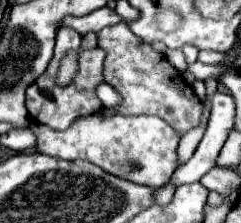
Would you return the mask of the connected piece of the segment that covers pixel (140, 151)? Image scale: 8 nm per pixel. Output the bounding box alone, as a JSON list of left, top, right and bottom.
[30,115,180,187]

